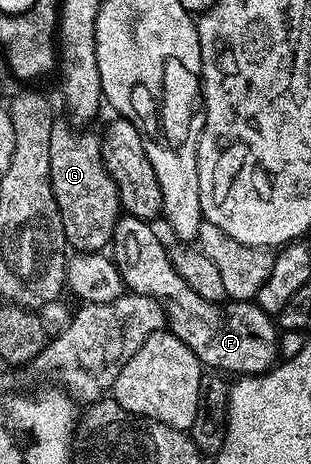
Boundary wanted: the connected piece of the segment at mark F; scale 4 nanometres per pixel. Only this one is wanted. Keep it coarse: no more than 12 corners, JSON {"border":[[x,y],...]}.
{"border":[[119,215],[112,259],[207,369],[259,376],[279,329],[257,302],[213,304],[155,225]]}

